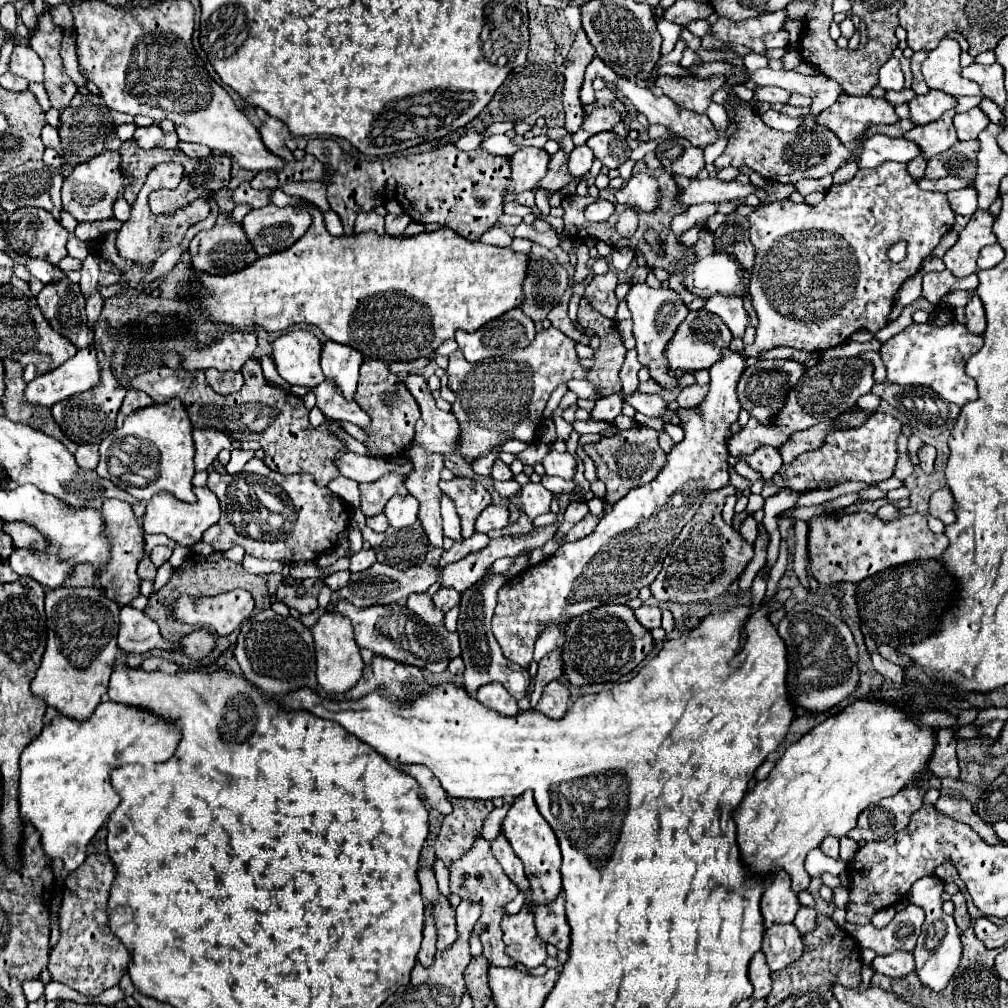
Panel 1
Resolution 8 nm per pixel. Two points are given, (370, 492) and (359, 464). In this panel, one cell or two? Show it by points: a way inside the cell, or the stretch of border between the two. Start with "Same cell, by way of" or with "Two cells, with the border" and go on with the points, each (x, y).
Two cells, with the border (360, 484), (374, 483), (375, 481), (381, 479), (381, 477), (384, 477), (387, 473), (390, 473), (394, 470), (402, 471), (403, 475), (406, 476)

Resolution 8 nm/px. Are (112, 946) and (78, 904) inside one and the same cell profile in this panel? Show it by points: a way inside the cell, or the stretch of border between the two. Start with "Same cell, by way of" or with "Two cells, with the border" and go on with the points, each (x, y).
Same cell, by way of (90, 919), (83, 903)

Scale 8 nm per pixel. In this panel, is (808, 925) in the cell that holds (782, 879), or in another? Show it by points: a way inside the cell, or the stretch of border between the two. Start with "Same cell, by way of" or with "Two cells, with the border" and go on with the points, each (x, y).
Two cells, with the border (793, 922), (795, 920), (795, 917), (797, 916), (797, 913), (799, 912), (799, 909), (802, 906)

